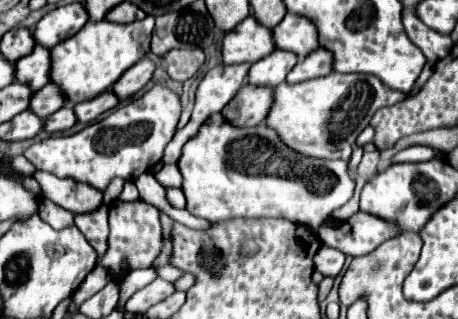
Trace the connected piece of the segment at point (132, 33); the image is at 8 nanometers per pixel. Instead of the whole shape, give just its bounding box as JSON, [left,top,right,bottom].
[50,16,154,106]

